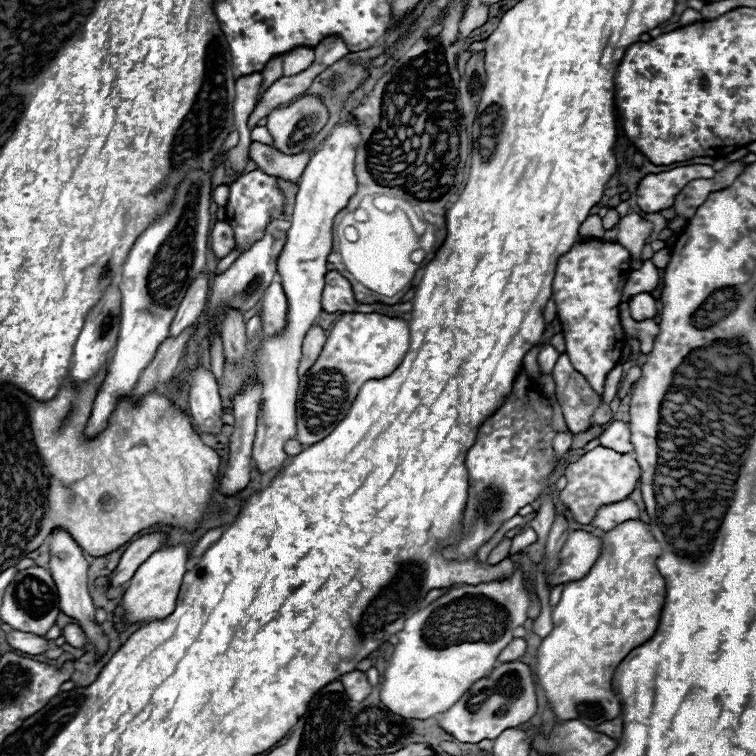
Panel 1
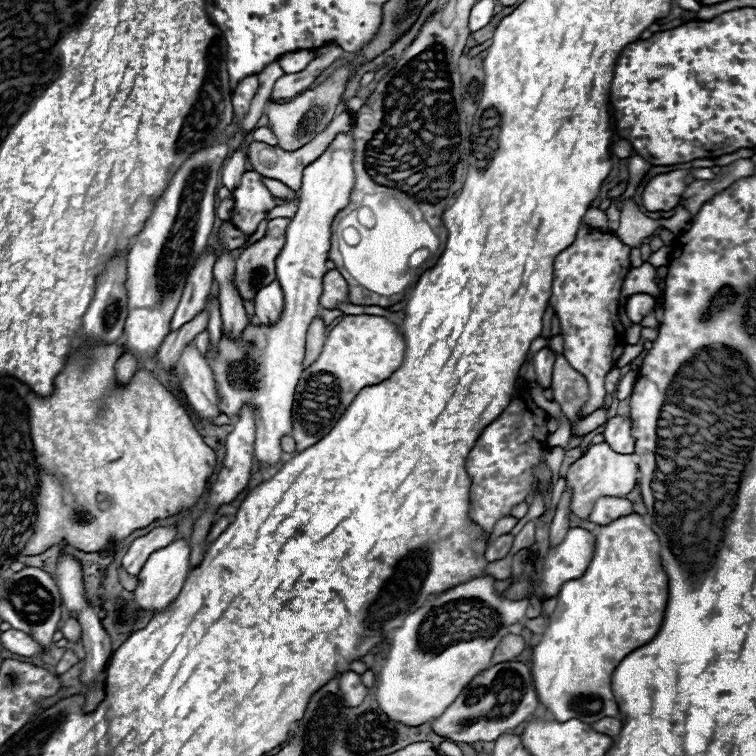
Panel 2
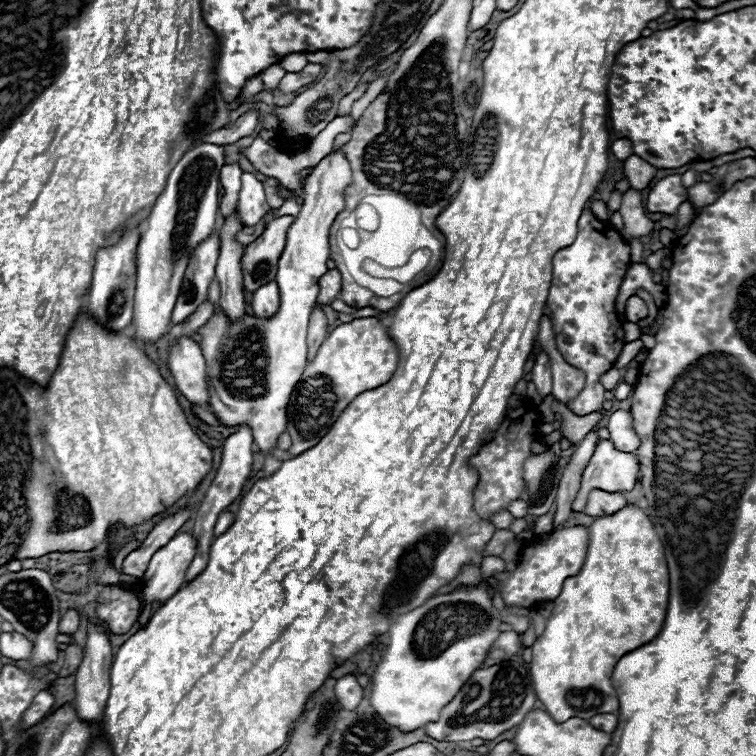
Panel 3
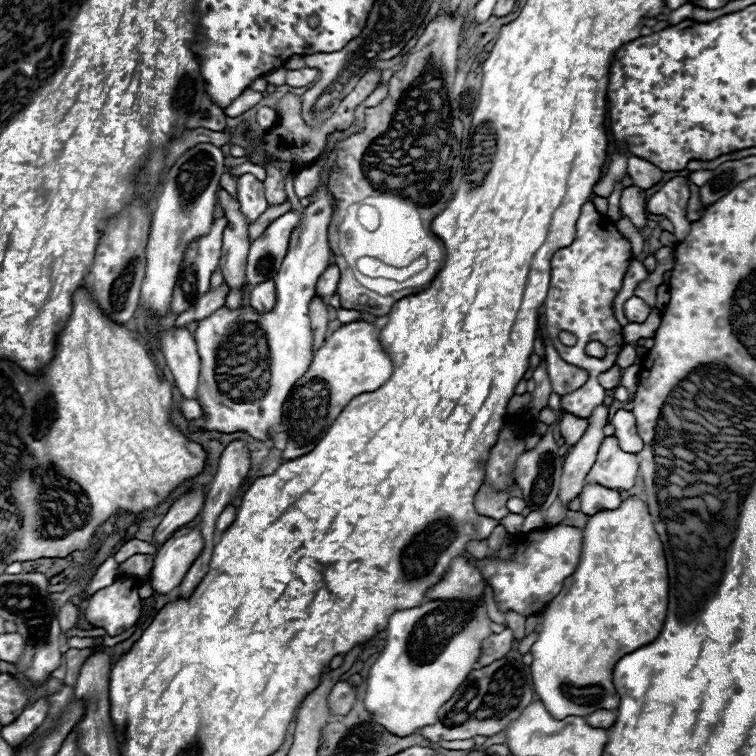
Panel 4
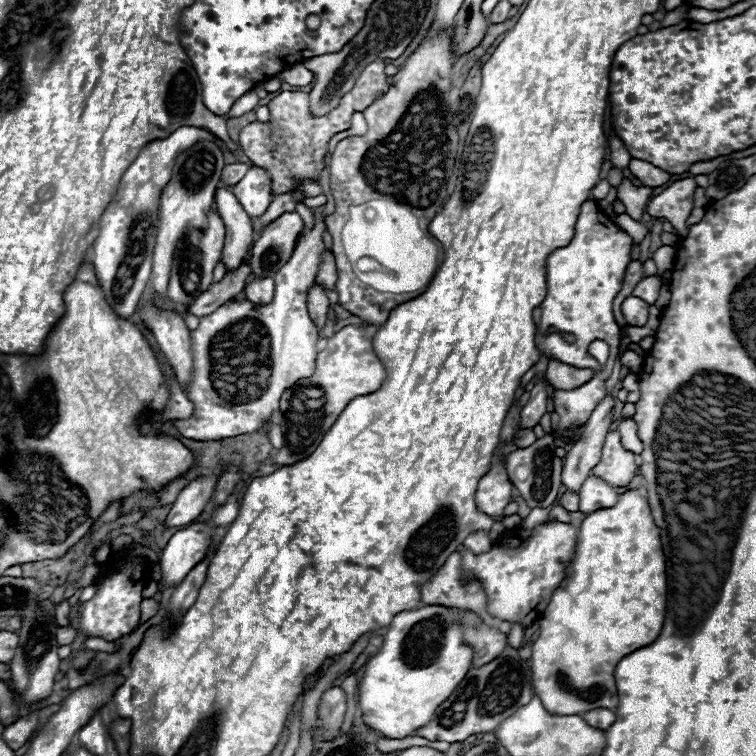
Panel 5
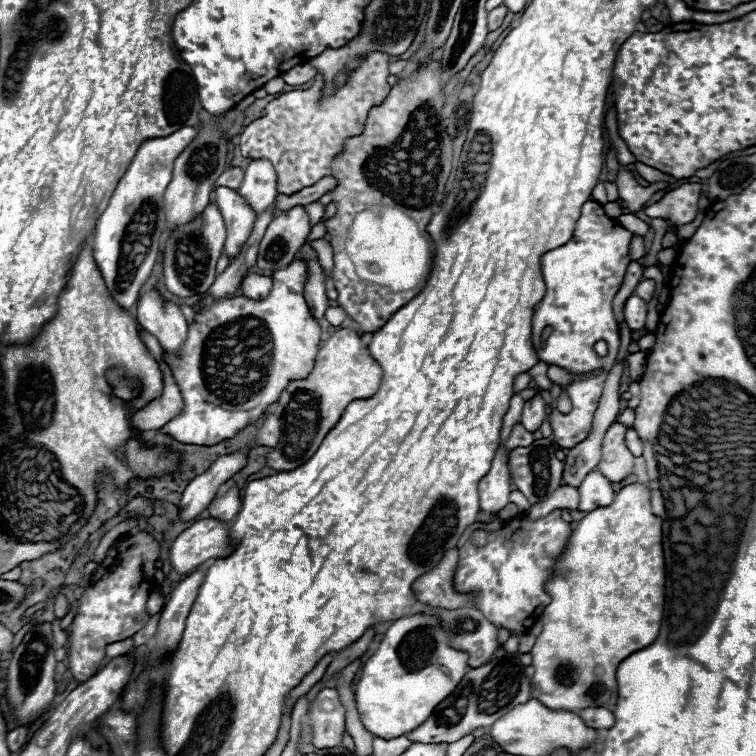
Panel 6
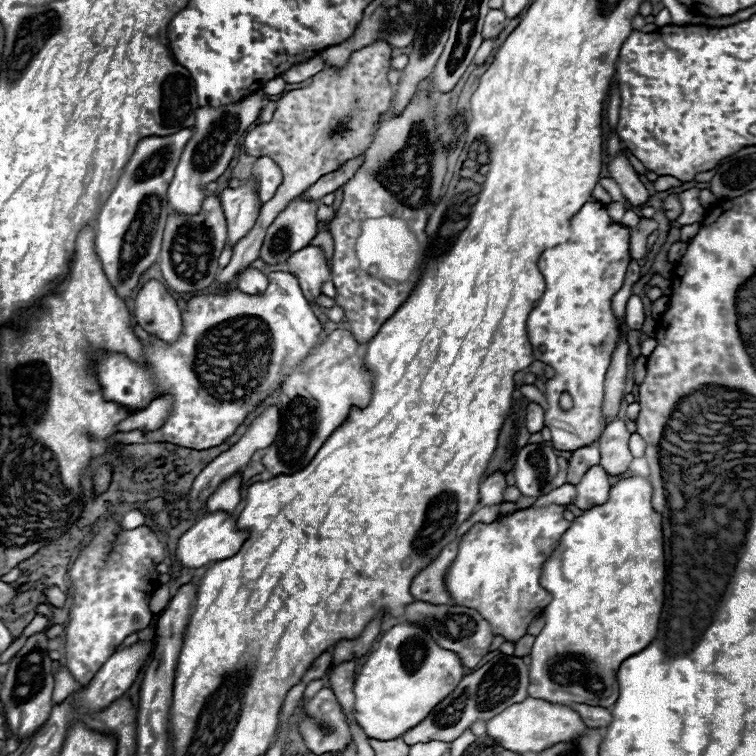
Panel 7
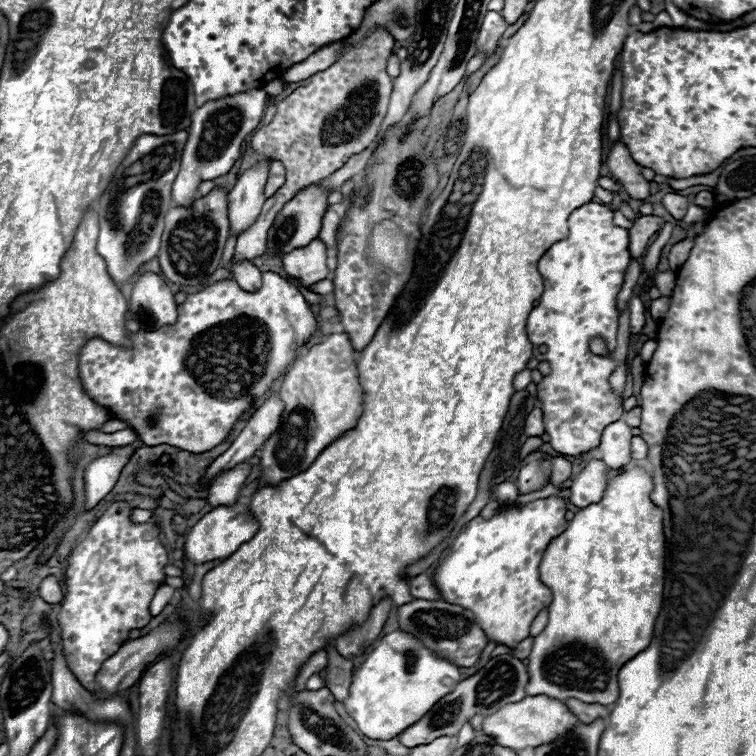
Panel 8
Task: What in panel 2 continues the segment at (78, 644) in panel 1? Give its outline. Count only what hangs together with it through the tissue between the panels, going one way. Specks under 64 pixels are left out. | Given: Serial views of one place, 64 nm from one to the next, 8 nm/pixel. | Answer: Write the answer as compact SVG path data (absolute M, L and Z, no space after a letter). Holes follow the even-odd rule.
M70 616L70 618L60 626L60 632L64 634L66 640L72 640L72 642L74 642L74 640L78 640L80 634L82 634L82 630L80 630L80 622L78 622L76 618Z

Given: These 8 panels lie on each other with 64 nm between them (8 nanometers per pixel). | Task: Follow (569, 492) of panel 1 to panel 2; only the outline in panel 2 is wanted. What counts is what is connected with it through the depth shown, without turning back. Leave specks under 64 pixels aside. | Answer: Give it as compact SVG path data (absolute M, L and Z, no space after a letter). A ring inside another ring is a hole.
M606 442L594 444L588 450L588 454L584 454L580 460L576 460L568 468L566 478L572 484L570 510L580 518L588 518L592 504L596 502L596 496L626 496L628 492L634 490L634 486L638 482L636 454L618 454Z

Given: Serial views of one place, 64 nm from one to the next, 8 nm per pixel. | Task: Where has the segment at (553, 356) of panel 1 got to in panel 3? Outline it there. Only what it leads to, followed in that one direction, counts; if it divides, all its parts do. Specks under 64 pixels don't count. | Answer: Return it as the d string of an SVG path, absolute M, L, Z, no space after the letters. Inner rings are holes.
M542 352L536 358L536 364L532 368L532 382L536 384L536 390L542 398L546 398L552 392L552 374L550 374L550 360Z

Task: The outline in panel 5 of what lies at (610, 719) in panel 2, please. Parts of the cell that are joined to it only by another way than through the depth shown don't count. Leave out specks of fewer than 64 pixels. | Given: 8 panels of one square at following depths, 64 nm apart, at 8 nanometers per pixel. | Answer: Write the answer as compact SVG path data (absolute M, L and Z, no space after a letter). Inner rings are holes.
M594 708L592 712L584 712L582 718L592 726L592 728L600 728L600 730L606 730L614 724L616 716L612 710L606 710L606 708Z

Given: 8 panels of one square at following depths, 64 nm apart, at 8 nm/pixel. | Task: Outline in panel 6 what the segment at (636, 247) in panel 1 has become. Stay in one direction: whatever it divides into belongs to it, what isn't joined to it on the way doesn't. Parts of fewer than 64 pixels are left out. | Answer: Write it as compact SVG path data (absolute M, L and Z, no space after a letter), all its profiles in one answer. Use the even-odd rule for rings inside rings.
M620 166L618 174L616 174L616 186L618 186L618 192L620 192L620 198L626 202L628 210L632 214L636 214L640 208L646 206L646 202L650 200L650 196L658 190L664 190L666 186L670 186L670 180L668 182L654 182L650 188L644 188L636 182L634 174L630 170L626 170L624 166Z

